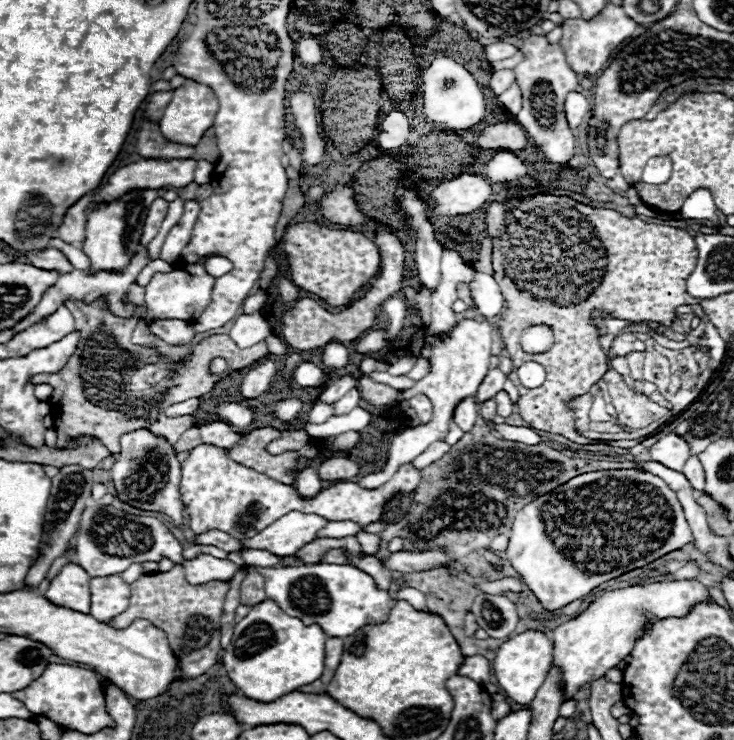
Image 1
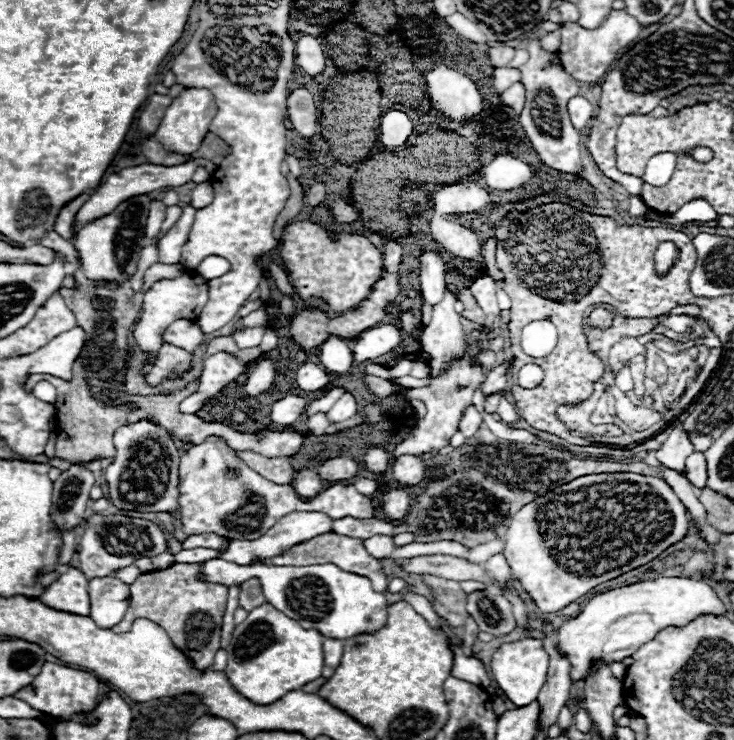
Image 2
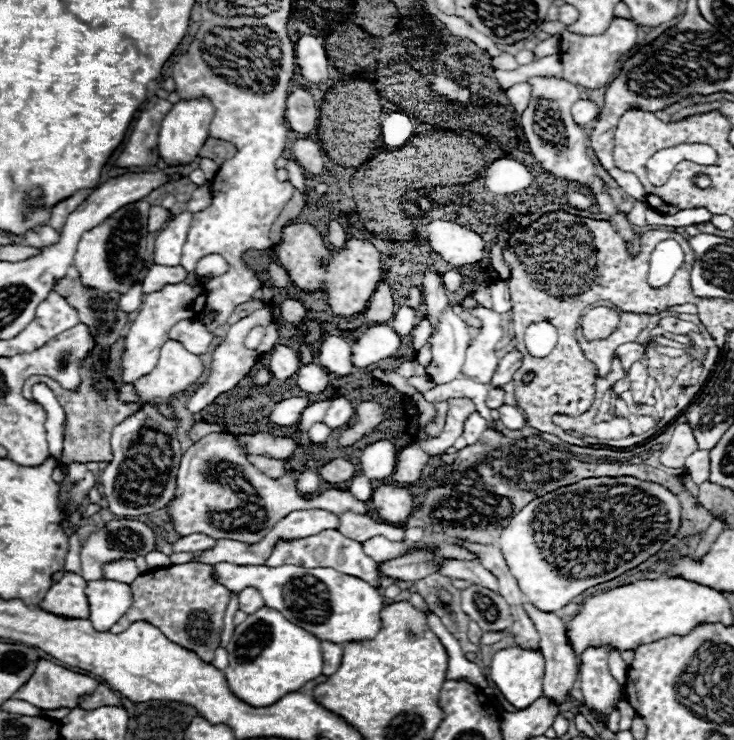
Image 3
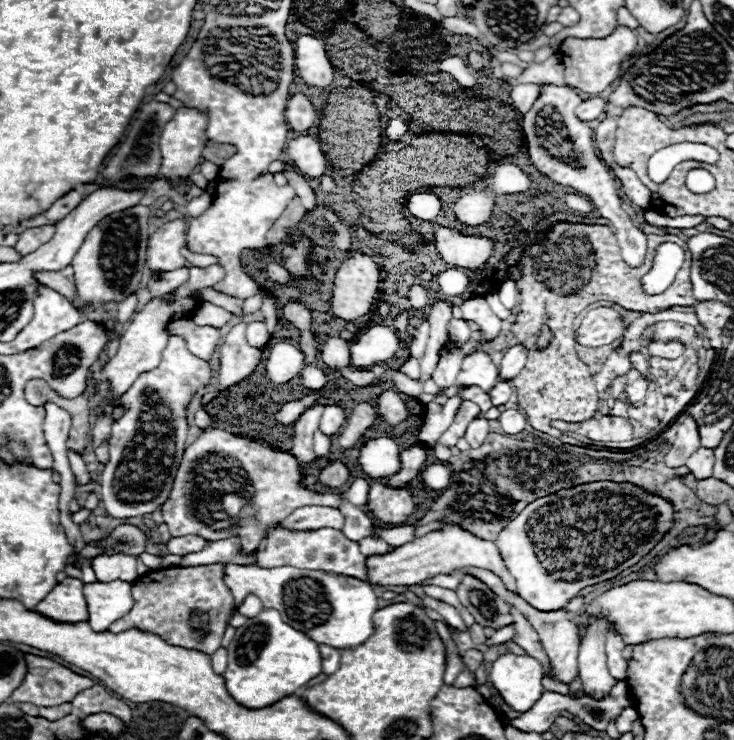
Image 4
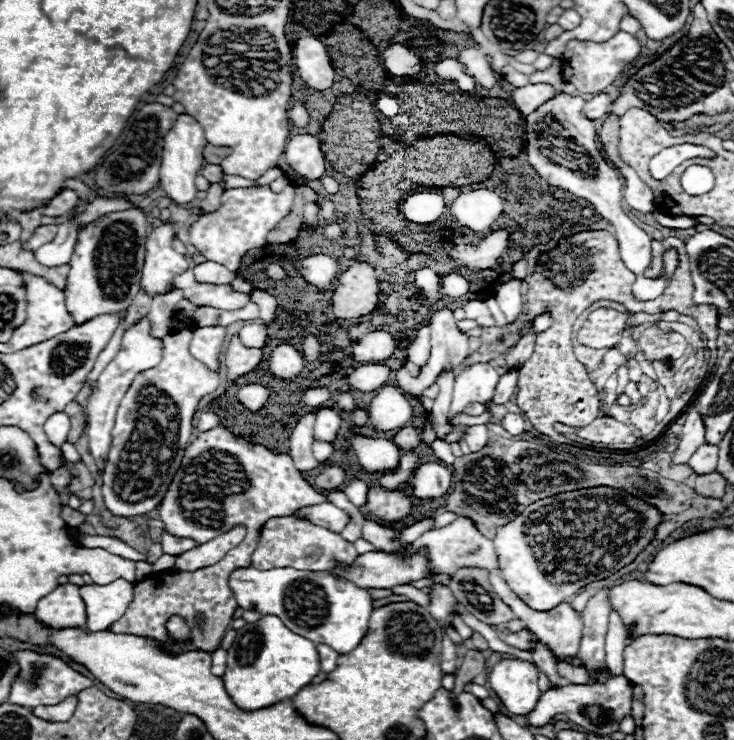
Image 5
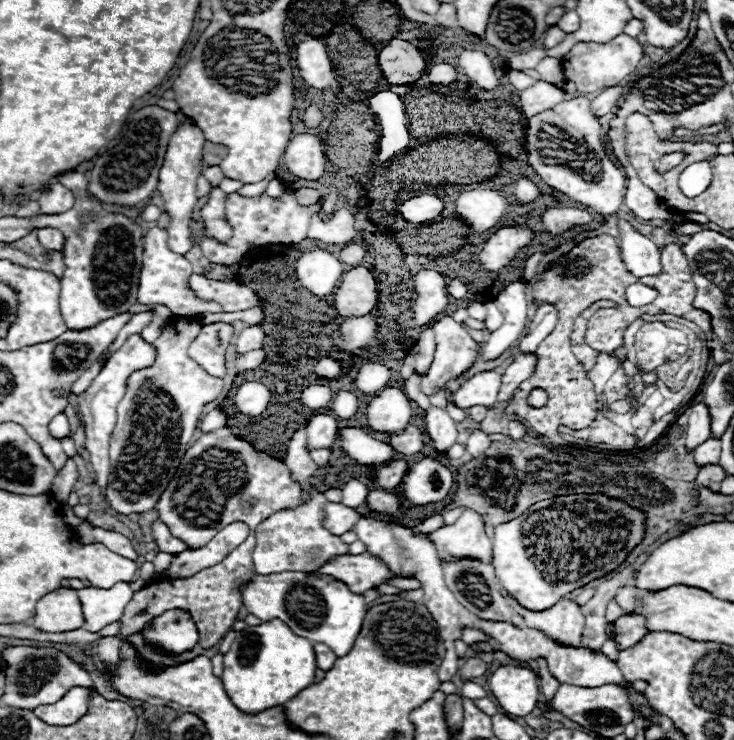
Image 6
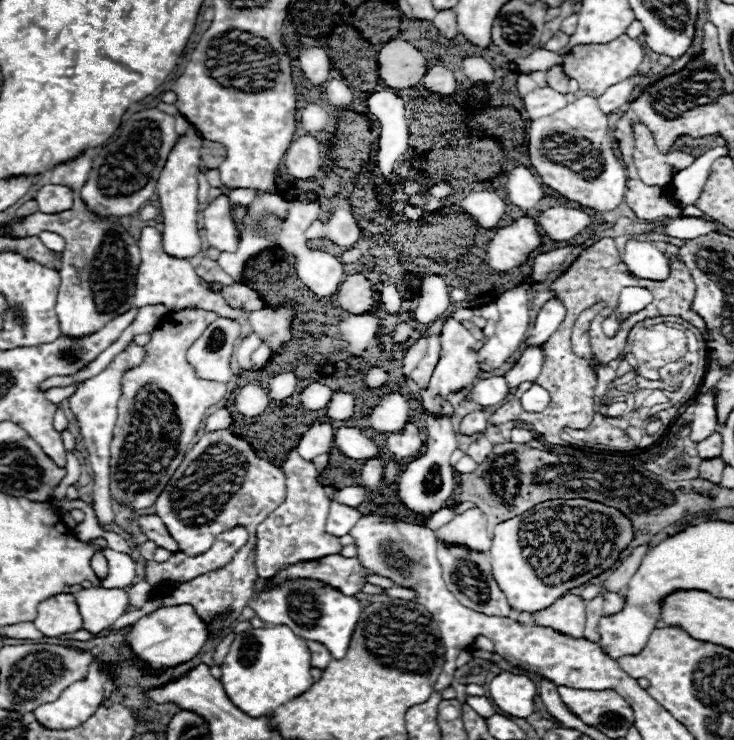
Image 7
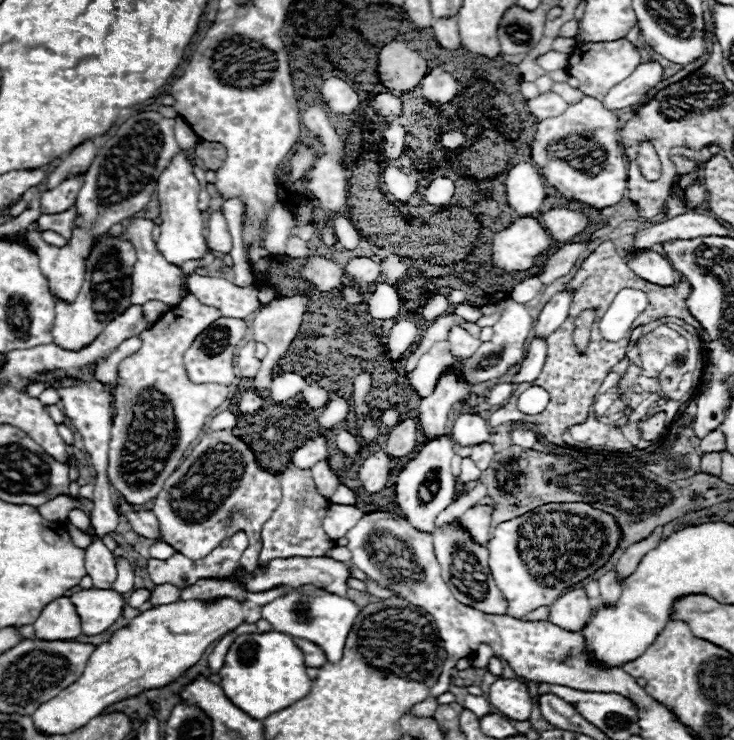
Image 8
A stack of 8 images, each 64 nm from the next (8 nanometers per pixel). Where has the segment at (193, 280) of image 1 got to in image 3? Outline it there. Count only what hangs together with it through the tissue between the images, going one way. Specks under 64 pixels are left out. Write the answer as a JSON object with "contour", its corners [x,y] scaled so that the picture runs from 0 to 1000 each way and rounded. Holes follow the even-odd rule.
{"contour":[[[253,381],[226,384],[221,392],[199,397],[196,408],[193,408],[193,419],[185,424],[185,430],[169,457],[169,478],[166,478],[169,514],[183,516],[183,514],[193,511],[196,505],[202,505],[204,500],[210,500],[215,481],[218,481],[218,470],[229,459],[232,441],[237,441],[243,432],[251,432],[251,430],[267,432],[270,424],[278,419],[278,411],[281,411],[278,386],[262,386]]]}

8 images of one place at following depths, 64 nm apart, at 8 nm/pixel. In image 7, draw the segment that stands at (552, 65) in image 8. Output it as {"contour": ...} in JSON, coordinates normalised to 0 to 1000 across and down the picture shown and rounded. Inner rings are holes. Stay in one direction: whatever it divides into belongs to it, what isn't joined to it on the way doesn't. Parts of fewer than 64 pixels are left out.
{"contour":[[[733,65],[733,68],[728,68],[719,78],[717,78],[717,84],[711,84],[708,86],[708,97],[711,95],[744,95],[747,89],[752,89],[752,86],[766,86],[766,81],[768,81],[768,76],[760,76],[760,73],[755,73],[755,70],[749,70],[749,68],[738,68],[738,65]]]}

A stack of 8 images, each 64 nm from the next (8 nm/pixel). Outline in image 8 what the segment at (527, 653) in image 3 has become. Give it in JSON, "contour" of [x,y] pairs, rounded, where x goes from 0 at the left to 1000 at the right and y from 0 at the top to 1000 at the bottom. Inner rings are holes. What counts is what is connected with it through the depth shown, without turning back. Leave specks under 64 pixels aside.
{"contour":[[[678,916],[665,932],[668,951],[687,968],[700,973],[719,973],[725,962],[725,941],[714,922]]]}

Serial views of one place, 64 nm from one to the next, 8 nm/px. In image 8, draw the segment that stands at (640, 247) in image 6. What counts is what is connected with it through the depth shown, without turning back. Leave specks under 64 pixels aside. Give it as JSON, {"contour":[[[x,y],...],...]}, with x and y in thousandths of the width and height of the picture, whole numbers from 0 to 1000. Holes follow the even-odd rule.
{"contour":[[[872,338],[861,349],[856,349],[853,357],[858,359],[858,365],[866,373],[872,373],[875,378],[883,378],[888,384],[913,386],[921,381],[921,368],[913,359],[913,354],[891,338]]]}

